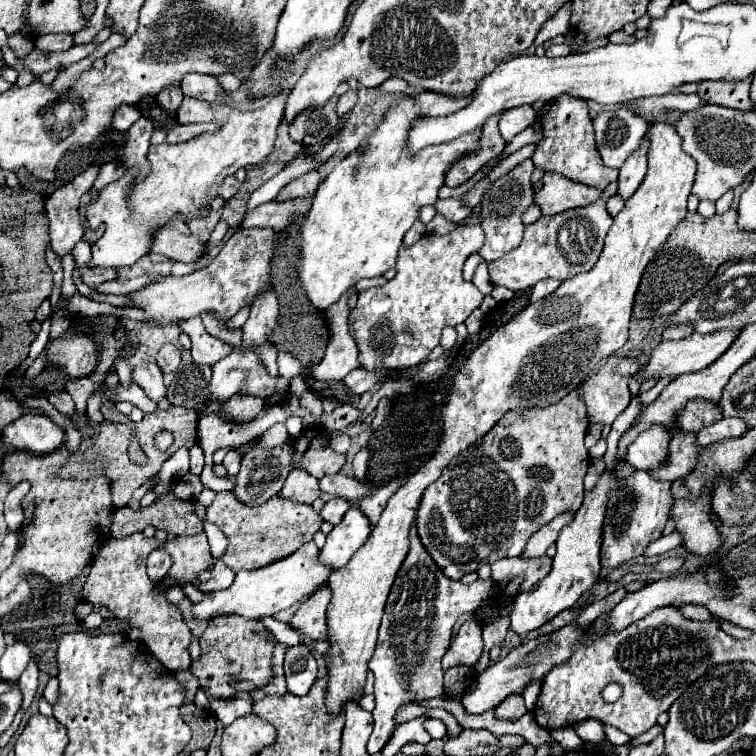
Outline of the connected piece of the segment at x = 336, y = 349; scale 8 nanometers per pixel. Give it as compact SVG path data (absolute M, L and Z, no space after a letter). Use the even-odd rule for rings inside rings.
M349 289L333 307L329 307L331 319L331 341L327 345L327 351L321 359L321 363L315 367L315 377L325 381L341 381L349 371L357 369L357 345L353 343L353 337L347 331L347 317L349 317L349 305L347 297L355 293L355 289Z

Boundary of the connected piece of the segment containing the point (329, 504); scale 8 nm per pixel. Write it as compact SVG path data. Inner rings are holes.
M333 497L333 499L327 499L323 509L319 511L321 519L335 525L341 521L341 517L345 515L345 511L349 509L349 501L347 499L341 499L341 497Z

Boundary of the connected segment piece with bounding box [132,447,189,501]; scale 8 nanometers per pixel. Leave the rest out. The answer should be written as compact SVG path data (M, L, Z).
M181 447L163 463L163 467L157 475L153 475L145 485L141 485L140 488L135 490L132 498L140 501L147 491L157 487L159 483L171 483L171 481L179 479L181 475L185 475L187 471L189 471L189 451L185 447Z

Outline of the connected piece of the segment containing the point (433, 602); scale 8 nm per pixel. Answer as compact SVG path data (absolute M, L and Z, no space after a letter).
M417 525L411 527L409 541L411 549L387 597L377 647L369 661L369 669L375 675L373 733L367 743L369 755L379 753L387 743L387 739L391 737L395 727L393 715L397 707L443 695L441 655L445 653L445 647L449 647L449 637L455 621L463 613L475 613L475 609L483 601L491 599L495 593L493 579L477 579L469 585L447 579L421 545Z

